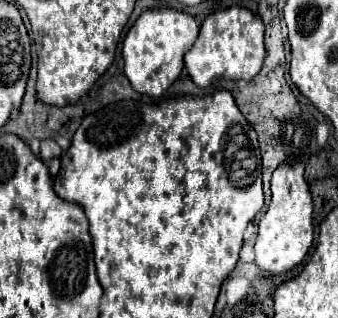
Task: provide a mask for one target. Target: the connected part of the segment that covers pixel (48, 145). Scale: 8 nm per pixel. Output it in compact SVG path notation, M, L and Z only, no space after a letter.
M43 140L41 142L41 160L43 162L47 162L47 160L51 160L51 158L59 158L63 154L63 150L59 148L59 144L55 142L55 140Z

